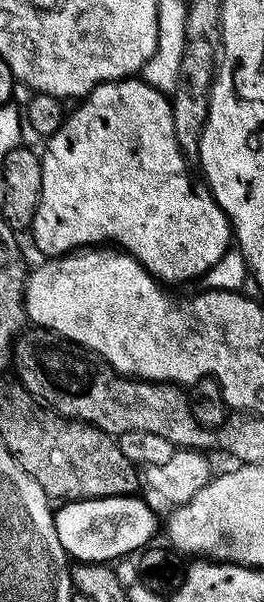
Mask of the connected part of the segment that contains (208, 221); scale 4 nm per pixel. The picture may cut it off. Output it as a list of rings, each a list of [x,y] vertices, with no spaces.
[[[124,79],[121,81],[106,81],[101,83],[96,89],[88,93],[86,97],[82,98],[78,102],[79,105],[75,110],[68,112],[64,116],[61,127],[57,127],[57,131],[51,137],[46,138],[45,145],[47,145],[47,150],[42,150],[41,156],[43,159],[43,174],[41,175],[41,199],[37,203],[37,215],[33,219],[31,228],[29,230],[30,236],[35,236],[35,245],[40,249],[44,254],[44,258],[50,259],[53,257],[62,257],[72,251],[82,250],[84,247],[99,247],[104,243],[110,243],[112,246],[118,247],[122,252],[127,253],[131,257],[135,257],[149,270],[152,277],[160,283],[168,283],[167,281],[191,281],[194,279],[202,278],[202,275],[205,271],[209,271],[209,267],[213,267],[213,263],[217,263],[217,259],[221,259],[221,255],[225,255],[227,249],[232,248],[233,245],[233,230],[231,228],[231,221],[225,215],[225,211],[220,207],[219,204],[215,201],[215,196],[211,193],[211,190],[207,188],[206,184],[202,180],[195,181],[195,177],[191,174],[191,169],[189,166],[188,158],[183,156],[181,147],[177,143],[177,135],[173,131],[173,111],[171,110],[171,103],[168,97],[168,94],[157,91],[153,87],[149,87],[149,83],[142,79]]]

